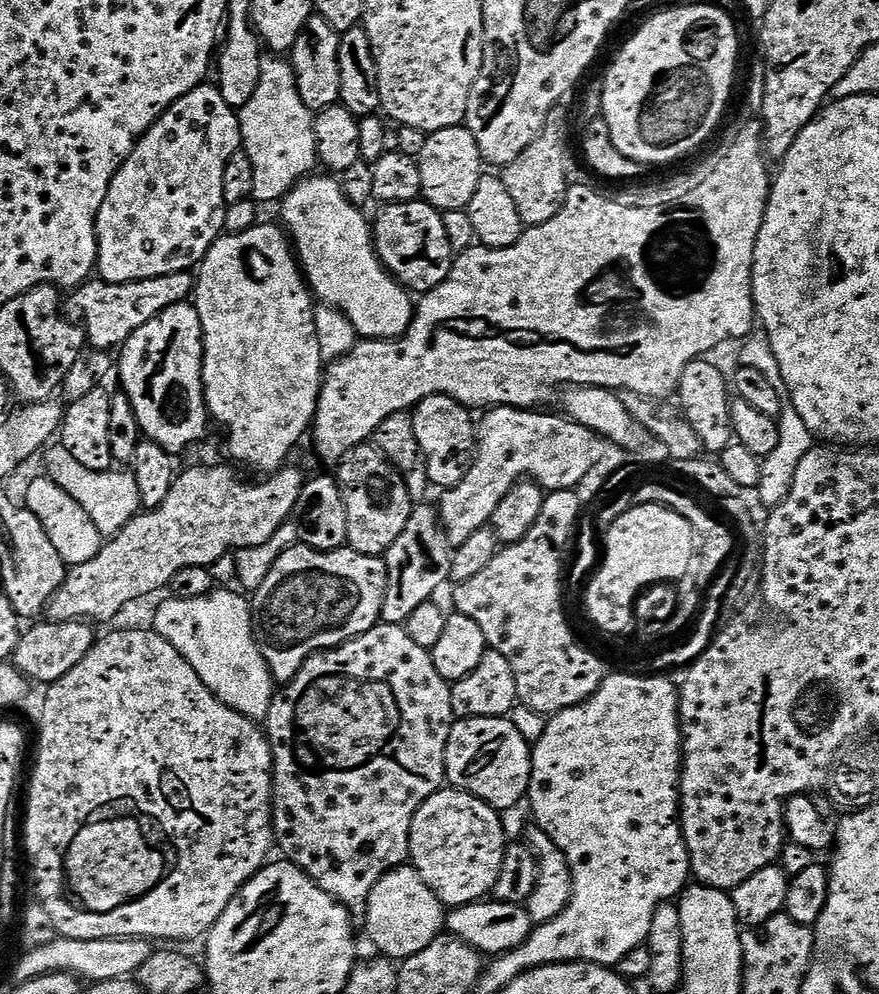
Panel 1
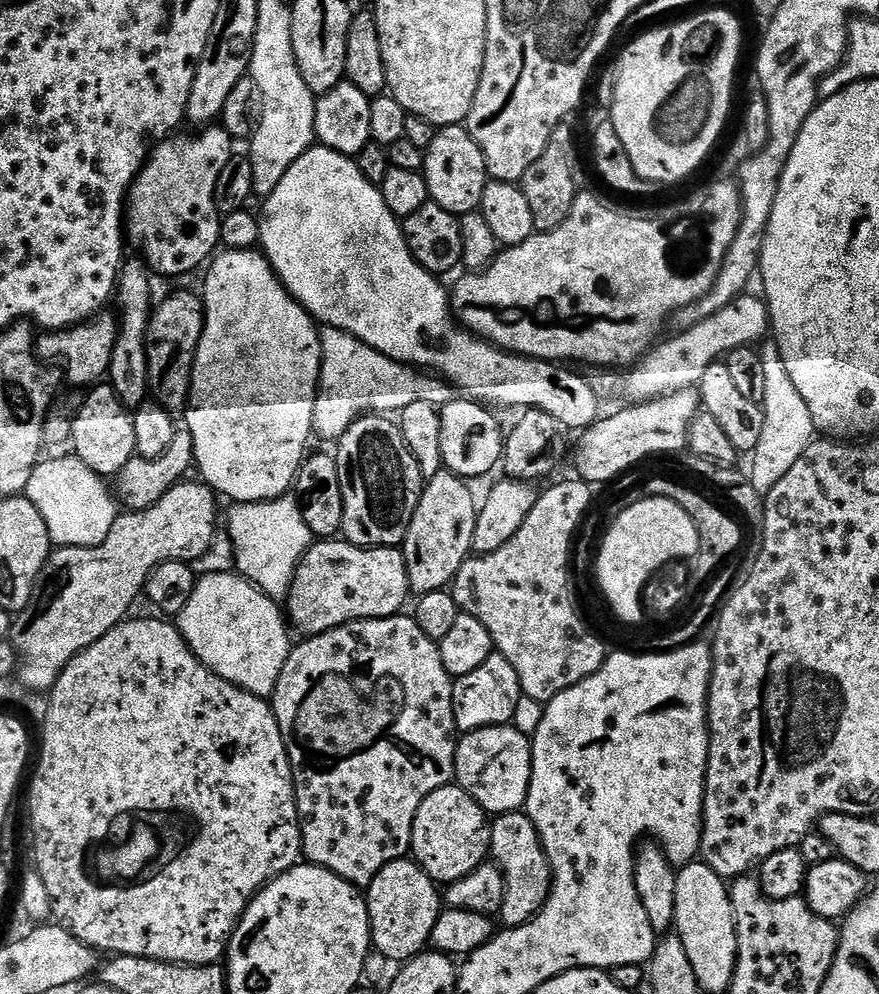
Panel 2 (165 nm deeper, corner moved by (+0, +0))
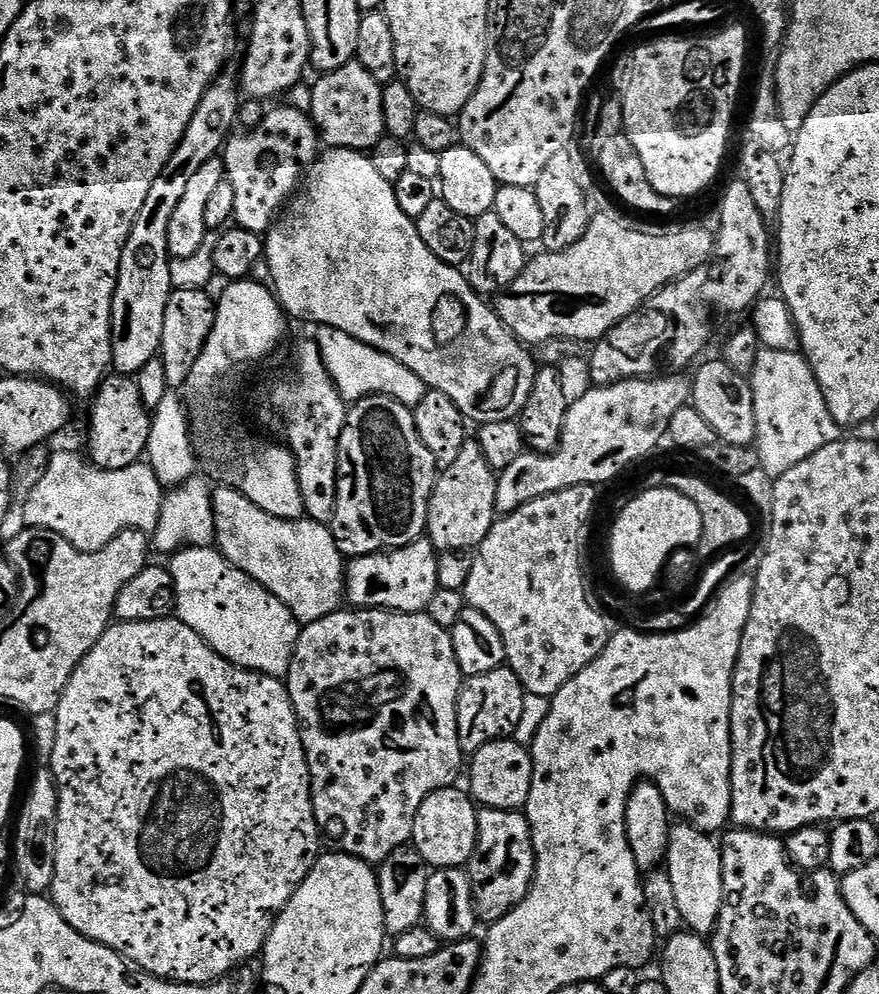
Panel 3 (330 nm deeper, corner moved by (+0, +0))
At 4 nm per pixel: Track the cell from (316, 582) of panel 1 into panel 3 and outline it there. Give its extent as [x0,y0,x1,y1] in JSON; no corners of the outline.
[344,538,441,612]

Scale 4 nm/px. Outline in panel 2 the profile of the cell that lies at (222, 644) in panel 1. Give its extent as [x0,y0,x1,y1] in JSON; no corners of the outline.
[178,571,290,697]

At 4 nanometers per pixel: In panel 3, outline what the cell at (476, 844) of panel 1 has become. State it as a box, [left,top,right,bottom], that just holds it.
[411,787,478,869]

